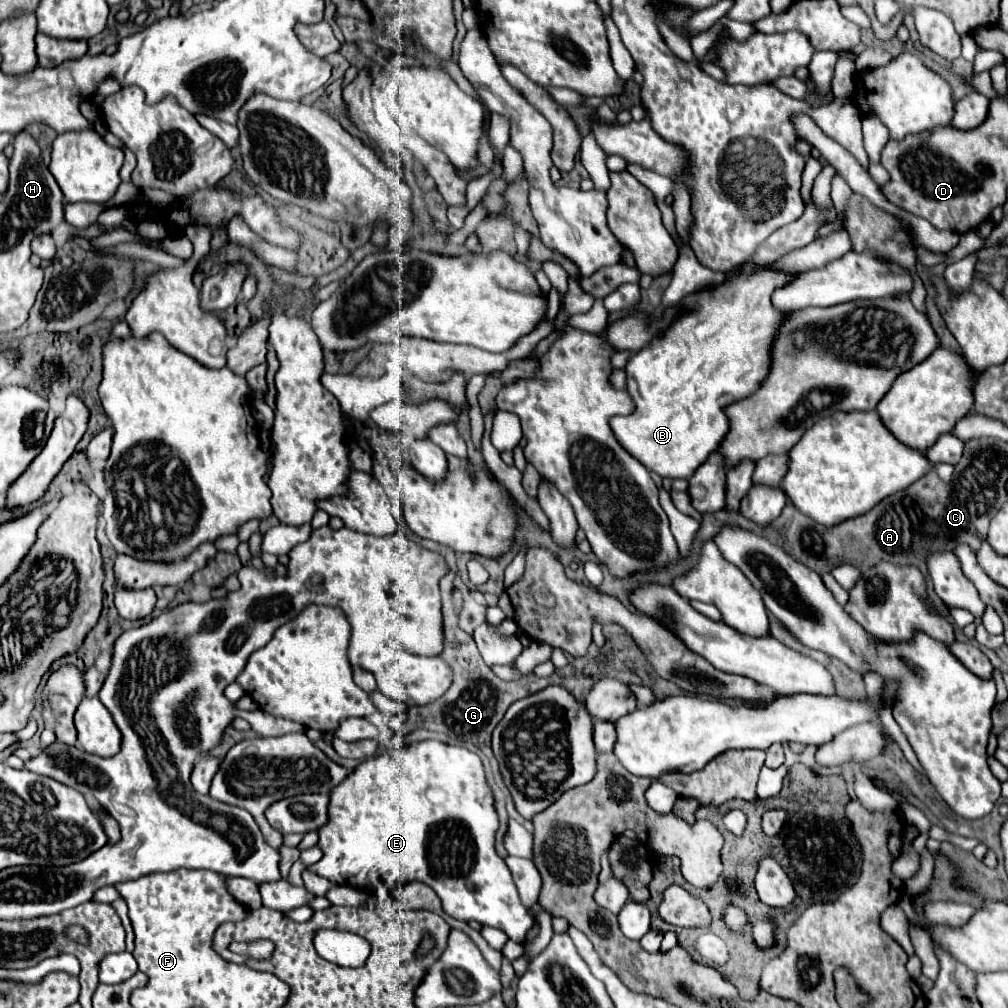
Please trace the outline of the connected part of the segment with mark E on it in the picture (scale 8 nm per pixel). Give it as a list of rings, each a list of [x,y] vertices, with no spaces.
[[[420,741],[404,749],[388,751],[362,761],[334,791],[330,791],[330,821],[318,829],[322,859],[308,869],[348,887],[368,887],[376,879],[396,889],[408,881],[430,885],[442,901],[444,911],[460,921],[478,921],[504,931],[516,943],[524,943],[534,923],[528,907],[518,899],[516,885],[502,857],[496,855],[494,835],[498,817],[494,797],[484,779],[482,761],[466,747],[440,741]]]

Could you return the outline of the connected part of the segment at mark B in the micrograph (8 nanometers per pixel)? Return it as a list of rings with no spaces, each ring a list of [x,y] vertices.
[[[758,271],[758,273],[752,273],[752,275],[740,275],[740,277],[732,279],[730,283],[726,283],[726,285],[710,287],[710,289],[706,289],[706,291],[702,291],[702,293],[696,293],[696,295],[694,295],[694,303],[692,303],[694,309],[690,309],[686,315],[682,315],[680,319],[676,319],[676,321],[666,329],[666,333],[664,333],[660,339],[654,339],[654,343],[650,343],[650,347],[644,347],[642,351],[634,353],[634,355],[628,359],[628,363],[626,363],[626,391],[628,391],[628,395],[636,401],[636,409],[634,409],[634,413],[630,413],[630,415],[626,415],[626,417],[622,417],[622,415],[620,415],[620,417],[612,417],[612,419],[610,419],[610,429],[612,429],[614,437],[618,437],[618,443],[620,443],[632,457],[636,457],[648,471],[654,471],[654,473],[658,473],[660,477],[668,477],[668,479],[688,479],[688,477],[696,471],[696,467],[698,467],[702,461],[706,461],[706,457],[708,457],[712,451],[718,449],[722,437],[724,437],[726,431],[728,431],[728,419],[726,419],[726,415],[722,413],[722,407],[726,407],[726,405],[730,405],[730,403],[734,403],[734,401],[738,401],[738,399],[744,399],[744,397],[752,395],[752,393],[758,389],[758,385],[762,383],[762,379],[766,377],[766,371],[768,371],[768,367],[770,367],[770,343],[772,343],[774,333],[776,333],[776,329],[778,329],[778,323],[782,321],[782,315],[784,315],[782,311],[778,311],[778,309],[772,307],[770,295],[772,295],[772,291],[774,291],[776,287],[782,287],[782,285],[786,283],[786,279],[790,281],[792,275],[772,273],[772,271]]]

